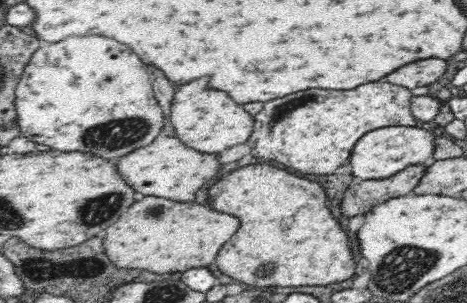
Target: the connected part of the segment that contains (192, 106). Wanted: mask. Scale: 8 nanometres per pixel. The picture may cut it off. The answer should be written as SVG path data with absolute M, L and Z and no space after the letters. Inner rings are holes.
M196 80L176 90L170 121L178 133L177 137L186 146L202 154L219 154L236 144L246 144L254 128L254 117L240 104L236 104L226 92L204 90L204 86L206 80Z

